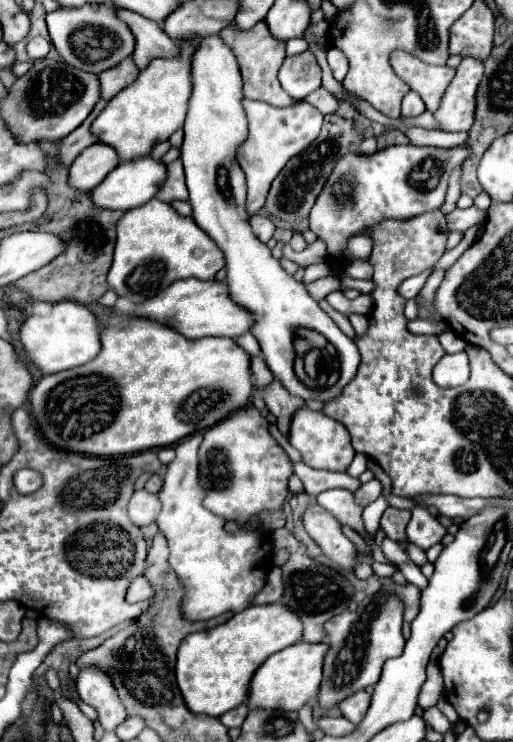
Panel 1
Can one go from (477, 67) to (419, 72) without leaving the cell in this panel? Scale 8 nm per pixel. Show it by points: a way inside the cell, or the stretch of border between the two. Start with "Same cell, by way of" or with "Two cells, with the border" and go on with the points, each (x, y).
Two cells, with the border (434, 114), (439, 107), (444, 91), (455, 77), (455, 68)

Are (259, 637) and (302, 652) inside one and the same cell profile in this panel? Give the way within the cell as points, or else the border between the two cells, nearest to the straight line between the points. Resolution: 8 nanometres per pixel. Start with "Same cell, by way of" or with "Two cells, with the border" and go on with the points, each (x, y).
Two cells, with the border (245, 704), (249, 684), (256, 669), (274, 653), (278, 653), (278, 651), (282, 651), (282, 649), (295, 645), (298, 641), (302, 640)

